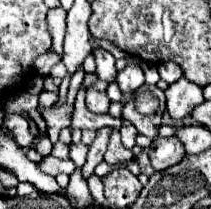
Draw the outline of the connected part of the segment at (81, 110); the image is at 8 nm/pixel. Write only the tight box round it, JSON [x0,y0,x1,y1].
[71,84,123,129]

